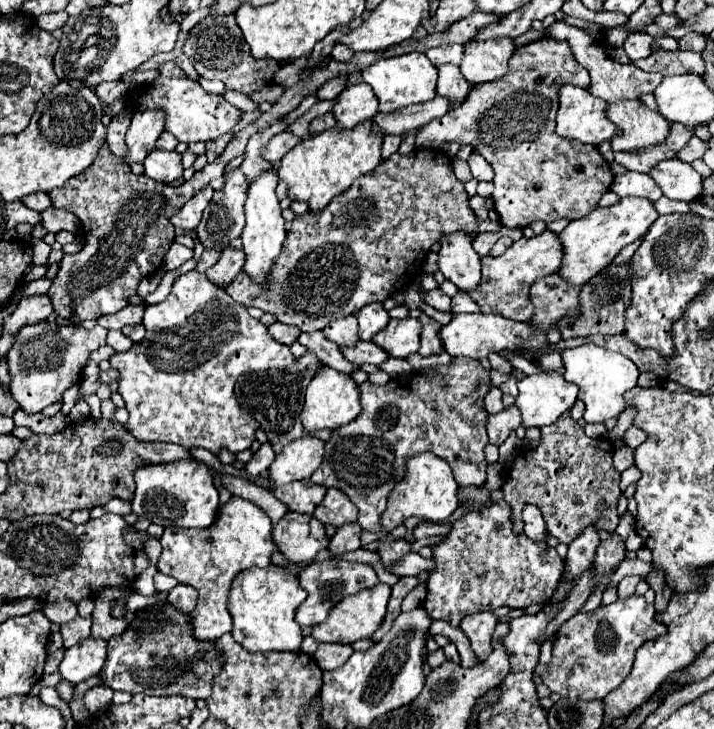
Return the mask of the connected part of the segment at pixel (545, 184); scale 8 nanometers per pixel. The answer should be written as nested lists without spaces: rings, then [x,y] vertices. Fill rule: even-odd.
[[[538,39],[524,47],[518,47],[510,57],[510,69],[502,79],[474,85],[466,105],[462,109],[454,109],[454,113],[446,113],[438,119],[432,119],[422,129],[416,131],[416,147],[430,149],[442,147],[444,143],[458,143],[458,145],[472,145],[472,149],[482,155],[494,169],[494,209],[500,215],[500,223],[504,227],[528,227],[532,221],[556,221],[562,217],[578,219],[586,217],[586,213],[598,207],[600,197],[610,189],[614,175],[610,165],[600,155],[598,147],[594,145],[578,145],[578,141],[566,141],[558,137],[554,131],[556,127],[556,111],[558,111],[558,91],[562,85],[578,85],[588,87],[590,75],[588,71],[578,65],[570,47],[564,41],[554,39]]]

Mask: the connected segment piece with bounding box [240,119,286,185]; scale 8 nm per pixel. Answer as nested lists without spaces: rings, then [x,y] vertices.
[[[278,119],[274,125],[270,125],[268,129],[264,129],[262,133],[256,133],[254,137],[250,137],[246,151],[244,151],[244,161],[240,165],[240,171],[246,175],[246,183],[252,185],[256,181],[256,177],[260,177],[266,171],[272,171],[274,165],[262,157],[262,149],[268,145],[268,141],[276,135],[282,133],[286,129],[286,123],[282,119]]]

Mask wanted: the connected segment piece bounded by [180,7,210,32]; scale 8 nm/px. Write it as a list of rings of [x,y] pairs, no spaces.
[[[207,7],[187,14],[180,23],[180,30],[183,32],[189,32],[193,27],[199,24],[202,19],[205,19],[209,15],[209,12],[210,8]]]

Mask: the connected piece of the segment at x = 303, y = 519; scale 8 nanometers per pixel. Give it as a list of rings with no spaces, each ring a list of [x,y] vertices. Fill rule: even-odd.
[[[288,513],[272,531],[274,545],[282,555],[294,563],[312,561],[322,549],[330,545],[330,537],[322,523],[302,513]]]

